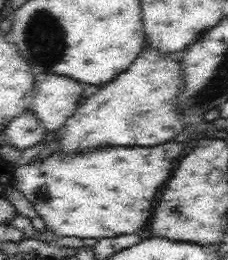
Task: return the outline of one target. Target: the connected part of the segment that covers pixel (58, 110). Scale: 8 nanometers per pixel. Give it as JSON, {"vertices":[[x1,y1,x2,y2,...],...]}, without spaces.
{"vertices":[[36,74,36,100,34,112,55,132,82,104,84,88,78,80,62,74]]}

